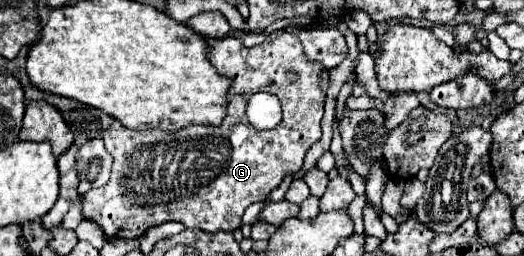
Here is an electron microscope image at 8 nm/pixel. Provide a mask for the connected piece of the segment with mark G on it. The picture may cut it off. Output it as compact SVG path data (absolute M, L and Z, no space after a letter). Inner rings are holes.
M281 34L279 38L275 40L265 40L263 44L257 44L253 48L247 48L243 46L243 42L239 38L221 38L215 42L215 46L209 50L209 60L211 64L219 70L221 76L227 76L233 80L233 86L229 90L229 110L227 110L227 116L223 120L221 126L213 128L213 126L187 126L183 130L177 130L177 132L163 132L163 130L143 130L143 132L135 132L135 130L129 130L125 128L121 122L113 122L111 128L107 128L103 132L103 142L105 142L105 148L109 150L109 154L113 156L113 166L111 166L111 178L105 186L101 188L95 188L95 190L89 190L83 194L83 206L81 206L81 216L83 220L93 220L95 224L101 226L103 234L107 238L141 238L149 228L153 226L159 226L159 224L165 224L165 222L181 222L185 228L199 228L199 230L205 230L205 232L219 232L219 230L225 230L225 232L233 232L239 228L241 224L241 216L243 212L247 210L247 206L251 206L253 202L263 202L265 196L275 190L285 176L293 176L297 170L301 170L303 166L303 158L307 154L307 150L321 138L321 118L323 118L323 106L325 106L325 92L321 90L319 82L321 82L321 74L325 72L325 66L321 62L313 62L313 60L307 60L305 52L303 52L303 46L299 42L297 36L293 34ZM287 72L295 72L295 80L289 80L287 78ZM257 92L269 92L269 94L275 94L281 102L281 108L283 108L283 120L273 128L273 130L257 130L249 124L247 120L247 114L245 114L245 106L249 102L249 98Z

